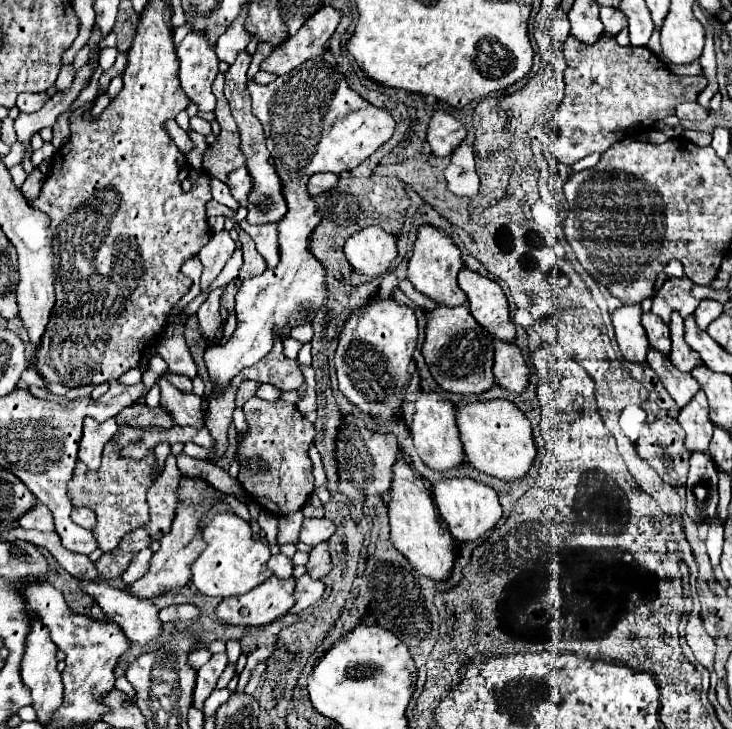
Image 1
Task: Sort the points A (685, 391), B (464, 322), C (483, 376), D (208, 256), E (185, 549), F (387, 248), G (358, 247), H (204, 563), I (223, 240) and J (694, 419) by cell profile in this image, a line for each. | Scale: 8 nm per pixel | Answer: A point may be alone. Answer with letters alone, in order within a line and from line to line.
A
B C
D I
E
F G
H
J

